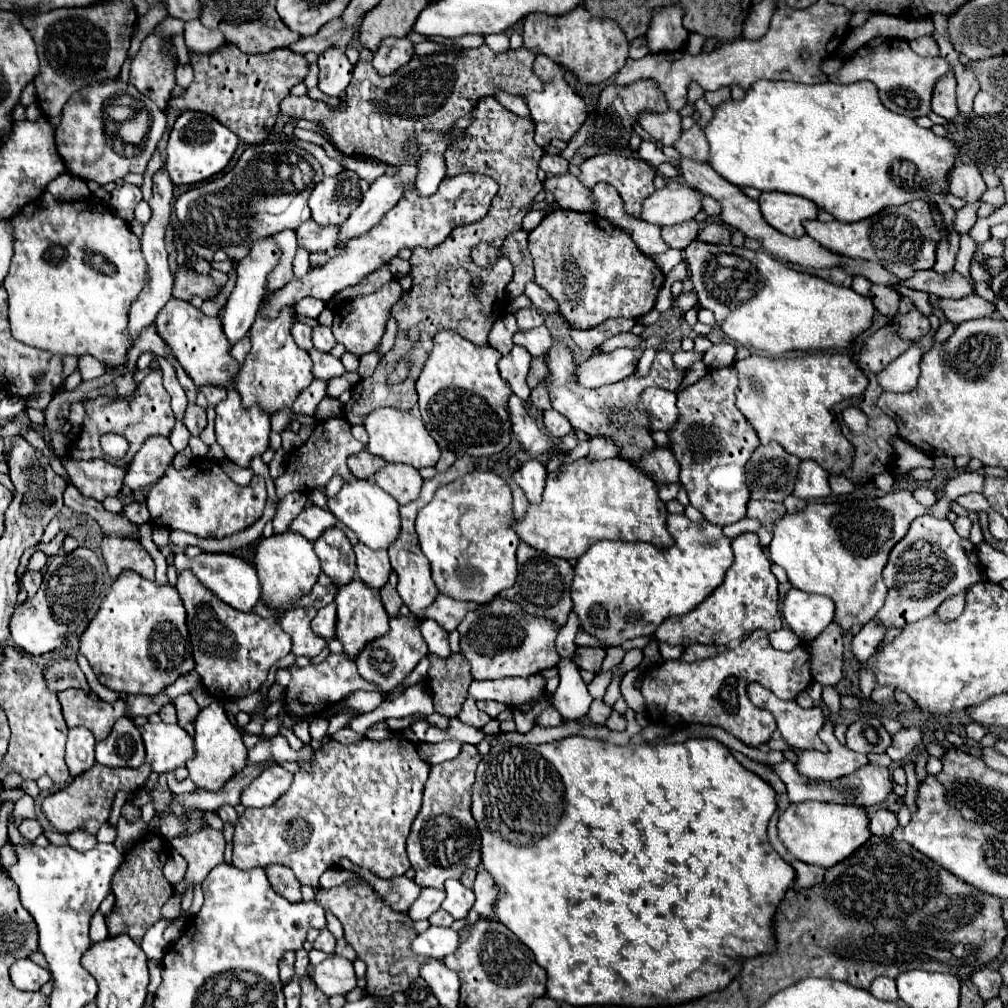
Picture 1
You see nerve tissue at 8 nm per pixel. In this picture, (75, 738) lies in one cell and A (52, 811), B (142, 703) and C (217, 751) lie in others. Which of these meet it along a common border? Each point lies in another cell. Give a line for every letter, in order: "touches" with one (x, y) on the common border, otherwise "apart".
A: touches (84, 771)
B: apart
C: apart

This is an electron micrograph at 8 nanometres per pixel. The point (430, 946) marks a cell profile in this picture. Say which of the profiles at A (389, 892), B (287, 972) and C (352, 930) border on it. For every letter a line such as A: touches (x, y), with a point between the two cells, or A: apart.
A: apart
B: apart
C: touches (416, 951)

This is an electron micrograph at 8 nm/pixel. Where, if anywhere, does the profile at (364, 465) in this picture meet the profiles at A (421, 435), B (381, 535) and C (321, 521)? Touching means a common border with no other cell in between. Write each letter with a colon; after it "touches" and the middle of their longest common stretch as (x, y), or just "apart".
A: touches (377, 455)
B: touches (362, 479)
C: apart

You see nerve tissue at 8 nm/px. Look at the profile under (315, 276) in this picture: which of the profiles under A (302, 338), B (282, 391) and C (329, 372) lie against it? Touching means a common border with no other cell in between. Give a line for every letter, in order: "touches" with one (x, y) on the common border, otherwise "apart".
A: apart
B: touches (276, 317)
C: apart

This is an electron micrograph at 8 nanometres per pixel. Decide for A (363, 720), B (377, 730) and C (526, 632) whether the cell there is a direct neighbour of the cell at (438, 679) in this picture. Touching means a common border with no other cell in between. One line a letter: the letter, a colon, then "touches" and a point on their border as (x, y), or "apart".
A: touches (430, 696)
B: apart
C: touches (468, 664)

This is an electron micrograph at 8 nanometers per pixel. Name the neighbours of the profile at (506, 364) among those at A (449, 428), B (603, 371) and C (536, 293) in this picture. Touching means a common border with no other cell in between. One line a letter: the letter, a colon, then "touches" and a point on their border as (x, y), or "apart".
A: touches (502, 377)
B: apart
C: apart

